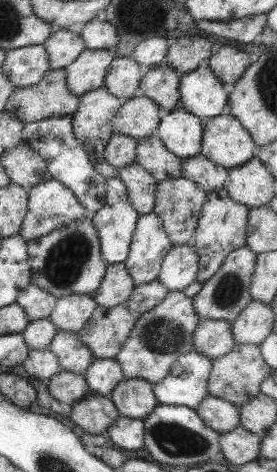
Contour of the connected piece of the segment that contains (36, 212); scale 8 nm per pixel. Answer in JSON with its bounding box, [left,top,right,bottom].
[18,178,89,240]

